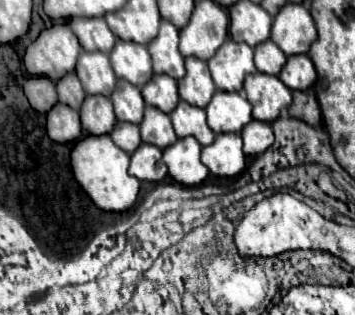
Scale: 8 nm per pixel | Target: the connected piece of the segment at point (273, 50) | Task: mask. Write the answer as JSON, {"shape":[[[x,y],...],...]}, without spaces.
{"shape":[[[271,39],[255,45],[253,51],[255,51],[255,67],[267,75],[279,75],[279,71],[287,61],[285,53]]]}

